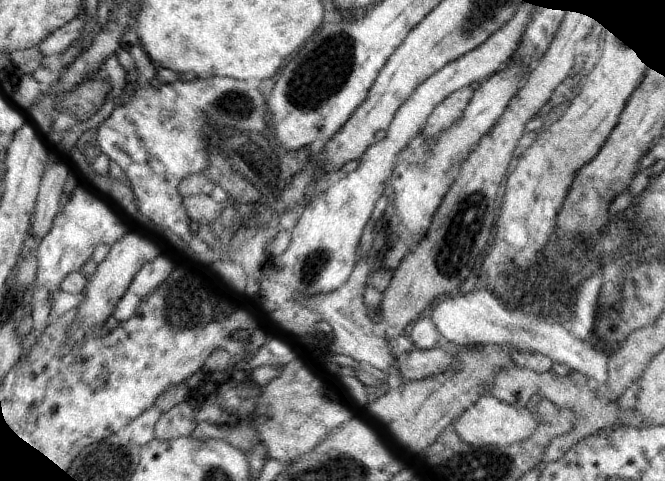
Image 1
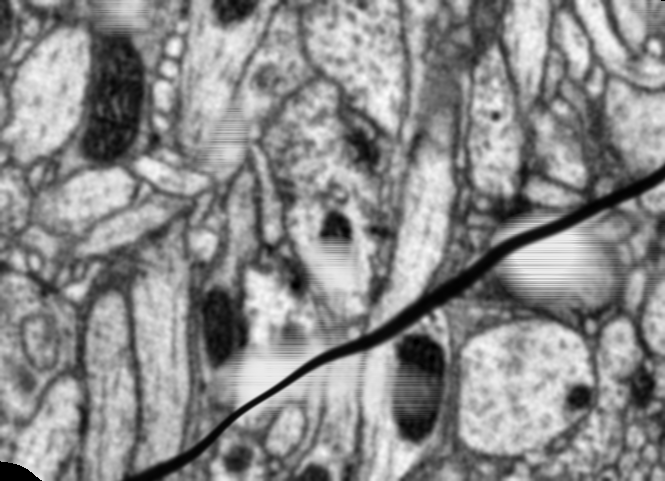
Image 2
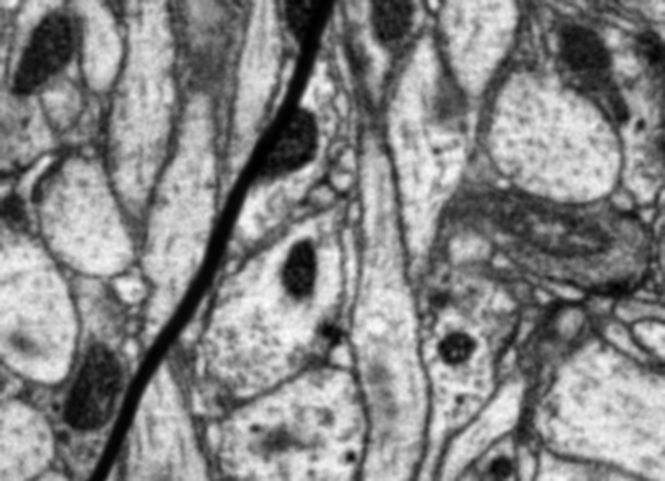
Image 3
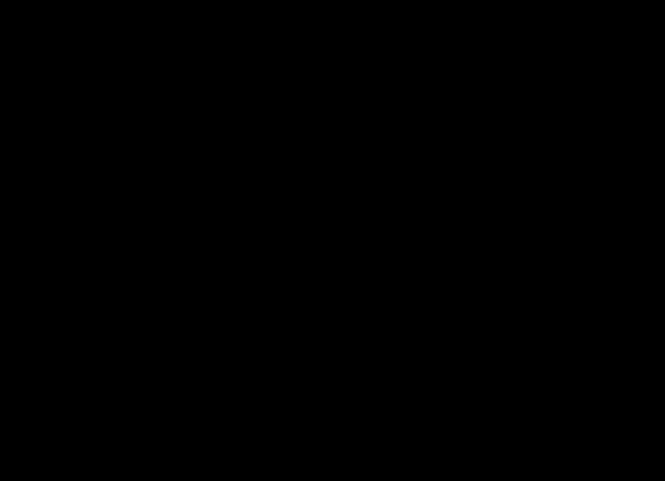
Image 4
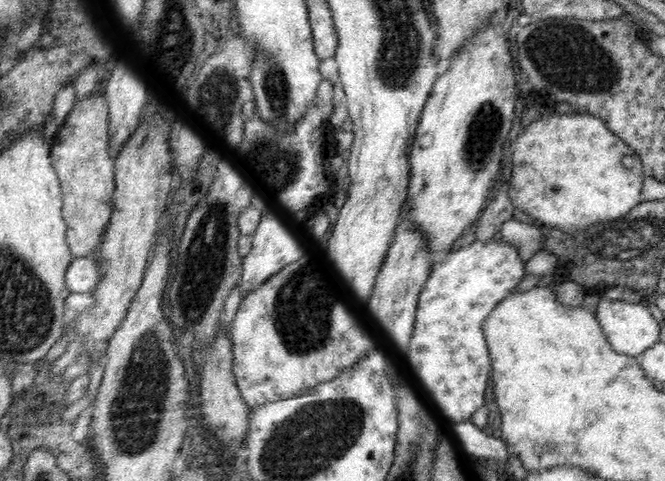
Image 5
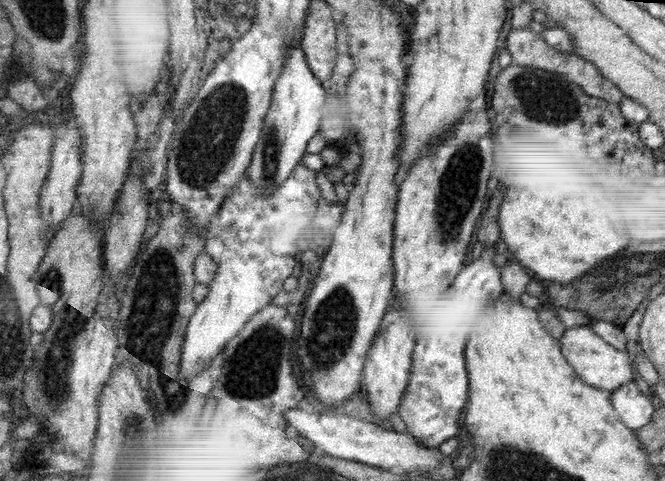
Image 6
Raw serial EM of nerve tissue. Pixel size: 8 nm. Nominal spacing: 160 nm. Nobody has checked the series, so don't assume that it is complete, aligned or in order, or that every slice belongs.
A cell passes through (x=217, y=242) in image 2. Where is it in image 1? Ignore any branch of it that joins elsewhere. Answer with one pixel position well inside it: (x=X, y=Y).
(x=479, y=317)

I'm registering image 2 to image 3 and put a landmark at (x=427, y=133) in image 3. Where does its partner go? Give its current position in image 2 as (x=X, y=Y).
(x=405, y=338)

